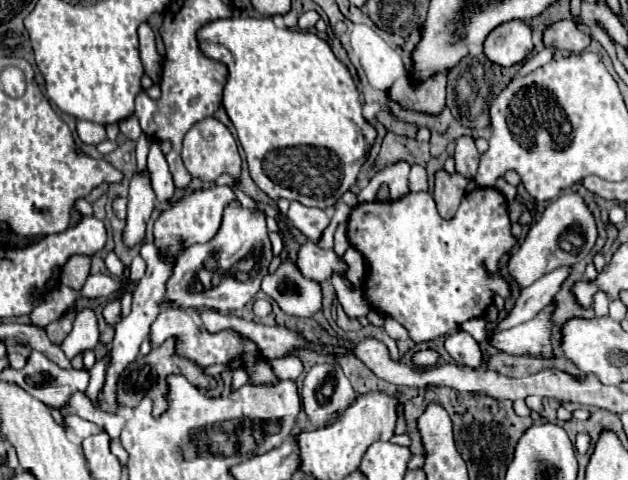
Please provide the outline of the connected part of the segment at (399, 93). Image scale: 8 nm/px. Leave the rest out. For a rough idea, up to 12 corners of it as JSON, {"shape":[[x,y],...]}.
{"shape":[[406,73],[388,89],[402,109],[442,113],[446,75],[412,85]]}

